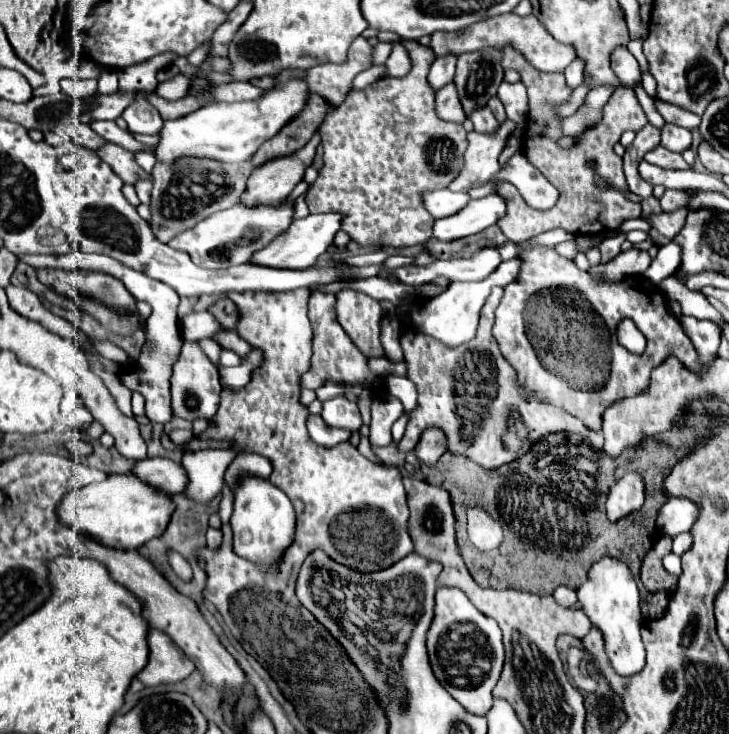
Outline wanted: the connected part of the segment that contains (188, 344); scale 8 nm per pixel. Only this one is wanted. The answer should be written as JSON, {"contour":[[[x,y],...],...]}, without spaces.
{"contour":[[[184,340],[182,352],[174,364],[174,374],[170,378],[170,384],[172,384],[172,410],[176,416],[186,418],[186,420],[204,416],[206,420],[212,420],[212,416],[216,414],[218,404],[220,404],[218,368],[204,354],[198,340]]]}

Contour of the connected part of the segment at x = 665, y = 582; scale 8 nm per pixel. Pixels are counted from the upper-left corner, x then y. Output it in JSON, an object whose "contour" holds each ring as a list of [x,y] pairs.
{"contour":[[[662,536],[644,556],[642,560],[642,568],[640,568],[640,580],[646,586],[648,592],[658,592],[658,590],[666,590],[672,592],[676,588],[678,578],[668,574],[662,566],[662,558],[670,552],[672,548],[672,538],[670,536]]]}

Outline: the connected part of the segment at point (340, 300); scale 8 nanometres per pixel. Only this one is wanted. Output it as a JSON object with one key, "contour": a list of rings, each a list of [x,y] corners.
{"contour":[[[344,288],[336,294],[336,312],[338,322],[350,340],[362,350],[366,356],[382,356],[380,346],[380,320],[382,310],[378,300],[352,290]]]}

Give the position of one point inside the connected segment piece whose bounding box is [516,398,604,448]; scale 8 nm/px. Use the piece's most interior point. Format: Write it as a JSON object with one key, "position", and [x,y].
{"position":[539,422]}

